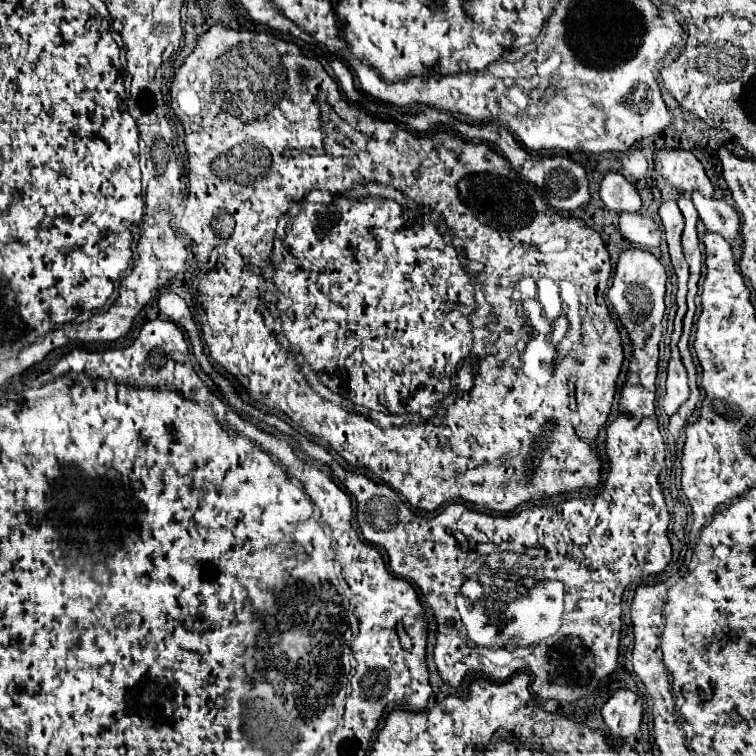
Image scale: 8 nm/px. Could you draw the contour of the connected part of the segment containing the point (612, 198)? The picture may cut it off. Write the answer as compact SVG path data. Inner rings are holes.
M608 172L600 184L600 196L610 210L616 212L638 212L640 194L638 190L618 172Z

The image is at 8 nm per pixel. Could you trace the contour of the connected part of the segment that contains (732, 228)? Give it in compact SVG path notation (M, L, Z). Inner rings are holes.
M692 192L692 202L694 202L706 230L718 232L726 240L730 240L738 234L740 218L738 218L738 212L730 204L726 204L724 200L716 200L716 198L704 198L700 192Z

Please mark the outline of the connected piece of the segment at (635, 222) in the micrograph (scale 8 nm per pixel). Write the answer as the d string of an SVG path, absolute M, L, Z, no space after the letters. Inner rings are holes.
M620 214L620 232L628 238L634 246L644 250L658 250L660 246L660 228L658 224L644 214Z

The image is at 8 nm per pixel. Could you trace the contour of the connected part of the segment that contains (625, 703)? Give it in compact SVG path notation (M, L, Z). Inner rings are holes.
M620 688L602 706L602 718L614 738L632 736L640 728L642 702L632 690Z

